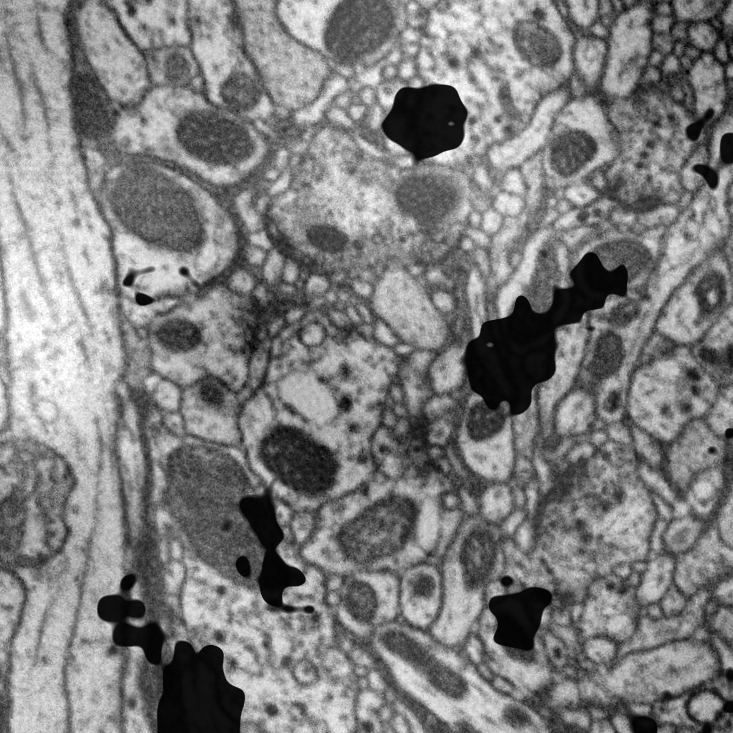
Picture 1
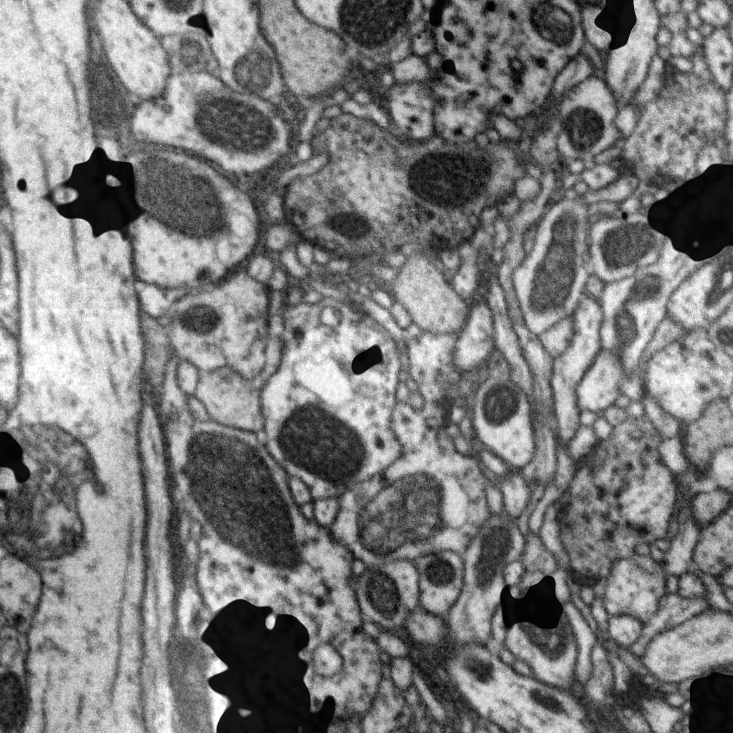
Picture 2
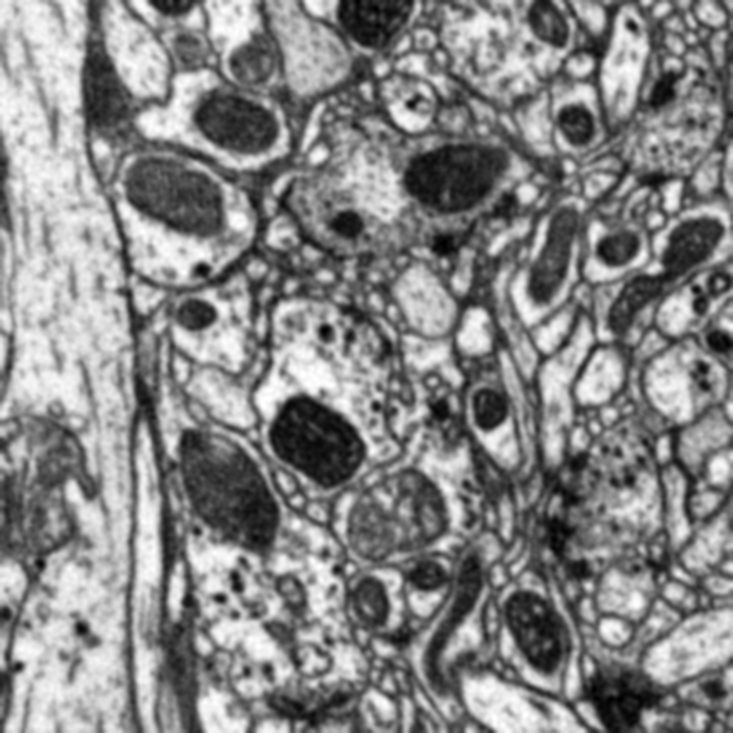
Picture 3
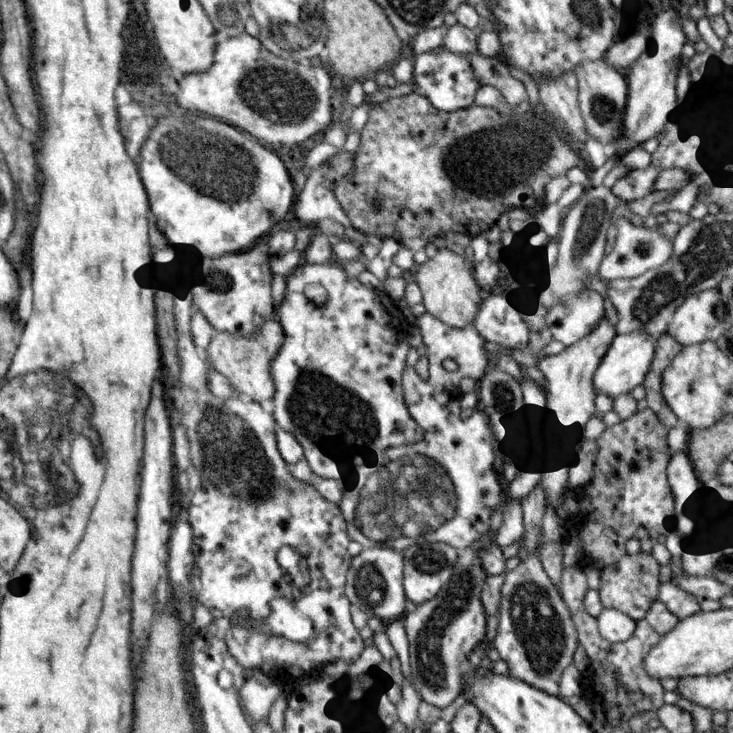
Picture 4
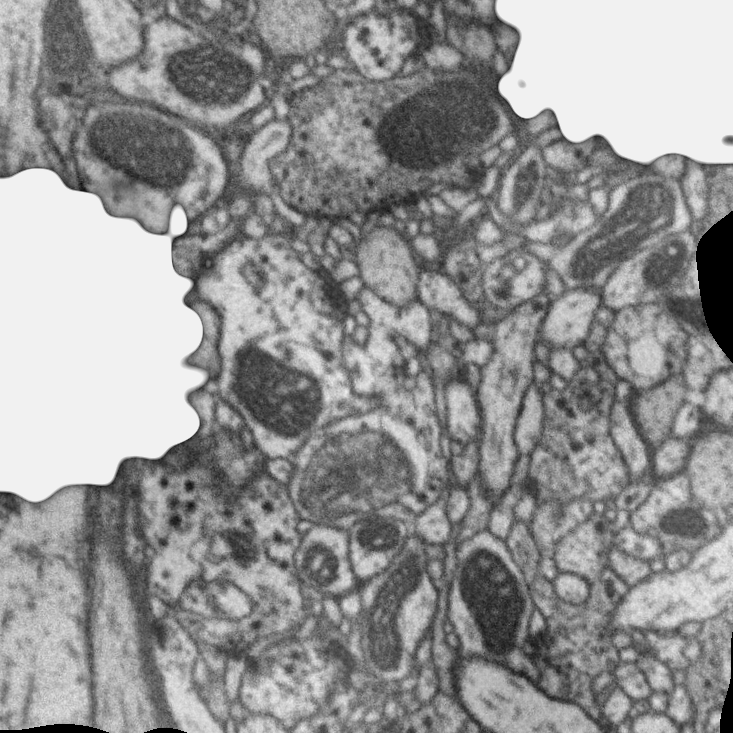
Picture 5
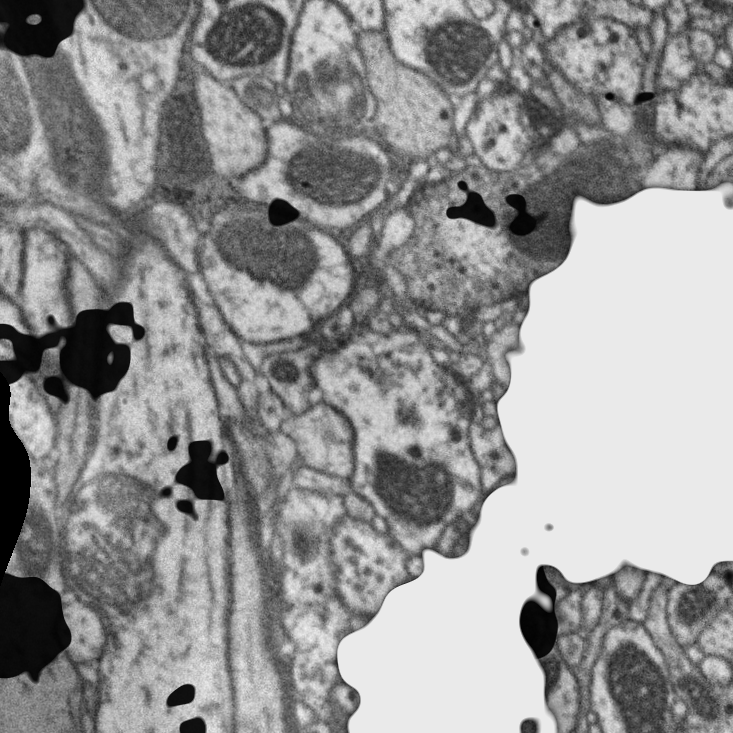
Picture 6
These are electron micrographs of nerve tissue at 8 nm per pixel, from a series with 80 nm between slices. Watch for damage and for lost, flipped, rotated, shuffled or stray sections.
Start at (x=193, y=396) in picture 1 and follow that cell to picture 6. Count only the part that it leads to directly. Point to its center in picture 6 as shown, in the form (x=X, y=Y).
(x=325, y=438)

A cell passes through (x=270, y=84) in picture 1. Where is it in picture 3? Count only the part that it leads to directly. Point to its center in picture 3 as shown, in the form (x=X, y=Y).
(x=316, y=60)

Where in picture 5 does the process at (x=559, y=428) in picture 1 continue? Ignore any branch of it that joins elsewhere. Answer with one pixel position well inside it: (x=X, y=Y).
(x=570, y=320)

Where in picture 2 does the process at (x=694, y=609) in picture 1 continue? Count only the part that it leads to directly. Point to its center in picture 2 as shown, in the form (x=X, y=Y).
(x=674, y=611)

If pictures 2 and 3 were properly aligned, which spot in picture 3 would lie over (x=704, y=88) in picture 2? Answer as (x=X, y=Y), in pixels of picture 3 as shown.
(x=697, y=91)

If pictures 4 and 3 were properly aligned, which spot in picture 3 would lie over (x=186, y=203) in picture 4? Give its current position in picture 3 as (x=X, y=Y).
(x=162, y=239)

